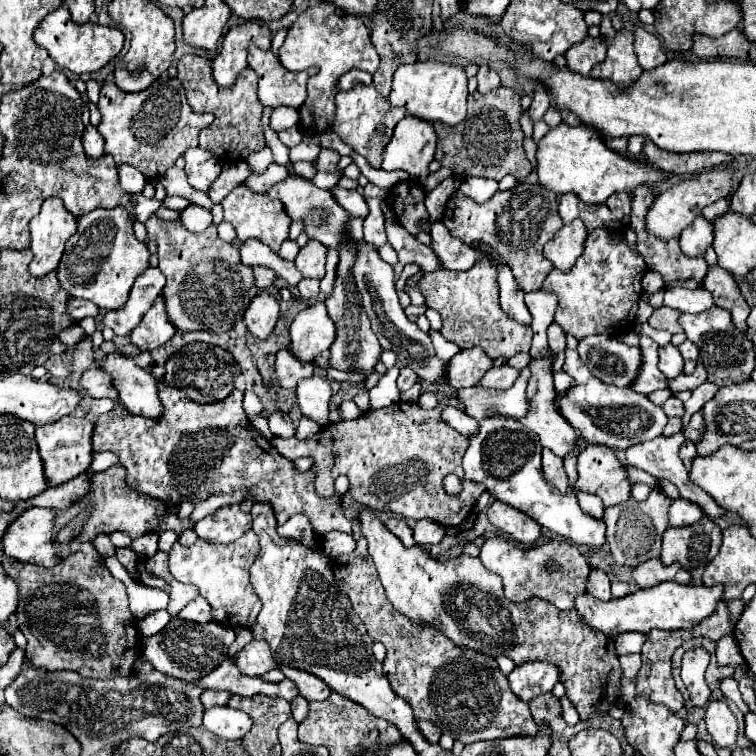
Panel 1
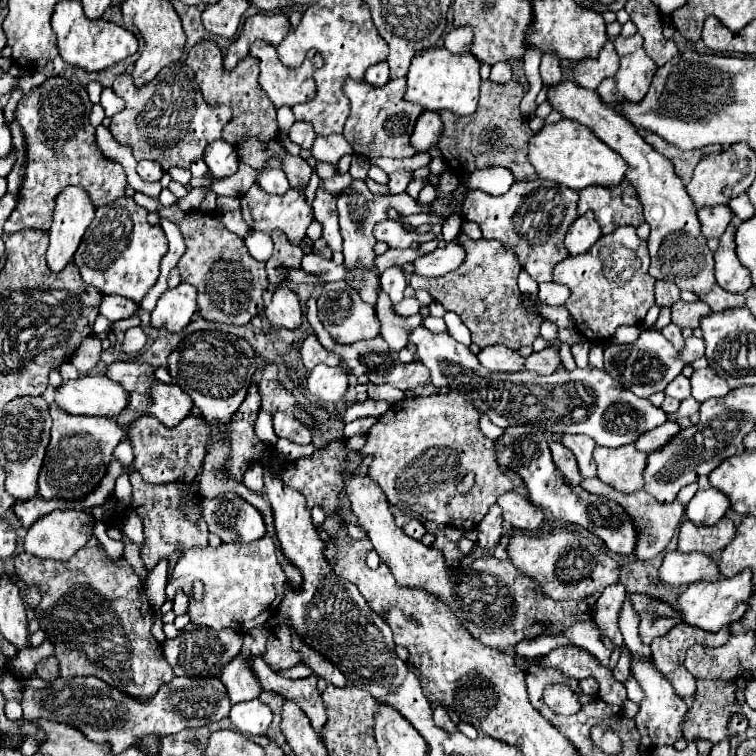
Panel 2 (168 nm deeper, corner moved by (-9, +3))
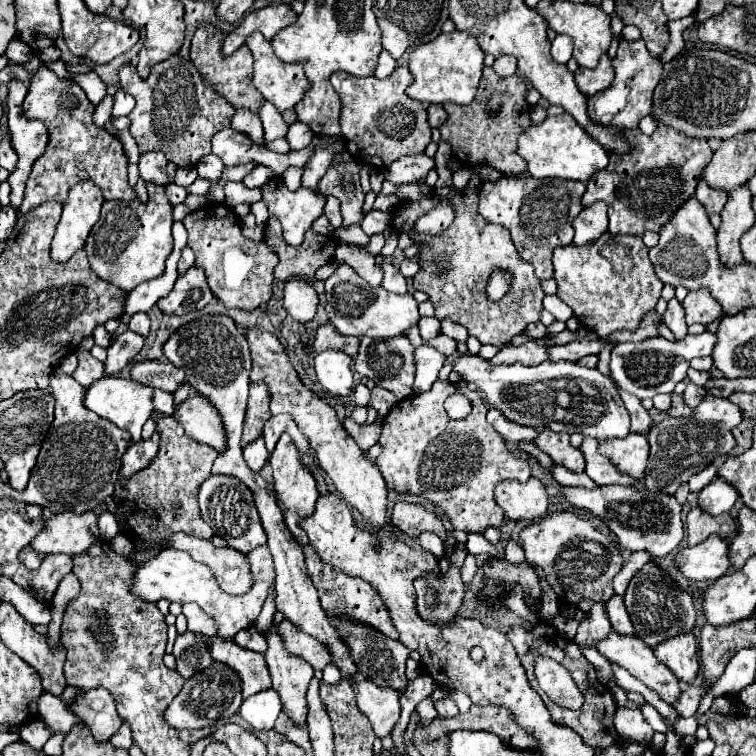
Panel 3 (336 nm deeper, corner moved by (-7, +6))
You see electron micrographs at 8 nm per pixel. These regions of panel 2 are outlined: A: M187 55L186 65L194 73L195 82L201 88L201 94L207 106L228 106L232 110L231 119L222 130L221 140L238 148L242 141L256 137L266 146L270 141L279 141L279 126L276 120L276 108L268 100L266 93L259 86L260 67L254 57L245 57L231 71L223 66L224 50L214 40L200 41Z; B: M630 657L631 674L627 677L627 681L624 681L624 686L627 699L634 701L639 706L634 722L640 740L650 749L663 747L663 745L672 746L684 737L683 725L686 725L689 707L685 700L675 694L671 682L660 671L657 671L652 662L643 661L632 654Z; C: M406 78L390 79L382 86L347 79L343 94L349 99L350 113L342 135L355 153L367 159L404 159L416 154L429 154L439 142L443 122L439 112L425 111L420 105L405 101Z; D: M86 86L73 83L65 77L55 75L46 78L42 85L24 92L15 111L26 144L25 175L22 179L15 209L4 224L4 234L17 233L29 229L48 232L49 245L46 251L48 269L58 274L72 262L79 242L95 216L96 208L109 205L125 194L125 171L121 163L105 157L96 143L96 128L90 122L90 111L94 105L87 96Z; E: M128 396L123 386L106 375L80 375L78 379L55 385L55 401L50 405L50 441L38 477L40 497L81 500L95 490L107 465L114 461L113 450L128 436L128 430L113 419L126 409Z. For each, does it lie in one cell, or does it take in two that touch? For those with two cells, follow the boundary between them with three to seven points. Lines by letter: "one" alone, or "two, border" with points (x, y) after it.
A: one
B: two, border (631, 673), (643, 693), (638, 703)
C: two, border (424, 110), (416, 118), (407, 138), (409, 146), (416, 153)
D: two, border (96, 207), (81, 188), (73, 185), (66, 186), (54, 200), (48, 231)
E: two, border (55, 403), (58, 408), (71, 414), (105, 415), (112, 418)

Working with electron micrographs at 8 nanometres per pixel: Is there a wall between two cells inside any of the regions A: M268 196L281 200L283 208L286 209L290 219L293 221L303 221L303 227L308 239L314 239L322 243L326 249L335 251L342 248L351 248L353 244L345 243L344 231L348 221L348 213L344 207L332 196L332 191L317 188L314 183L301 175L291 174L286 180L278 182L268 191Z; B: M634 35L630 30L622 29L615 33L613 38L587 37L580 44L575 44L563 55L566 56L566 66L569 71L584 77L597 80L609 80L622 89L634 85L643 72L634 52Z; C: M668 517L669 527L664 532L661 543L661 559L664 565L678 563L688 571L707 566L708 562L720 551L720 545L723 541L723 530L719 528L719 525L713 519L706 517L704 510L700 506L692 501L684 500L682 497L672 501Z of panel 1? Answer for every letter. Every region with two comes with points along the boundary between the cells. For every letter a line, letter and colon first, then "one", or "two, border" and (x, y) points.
A: one
B: two, border (605, 39), (605, 57), (589, 72), (589, 76)
C: two, border (705, 517), (687, 525), (669, 526)

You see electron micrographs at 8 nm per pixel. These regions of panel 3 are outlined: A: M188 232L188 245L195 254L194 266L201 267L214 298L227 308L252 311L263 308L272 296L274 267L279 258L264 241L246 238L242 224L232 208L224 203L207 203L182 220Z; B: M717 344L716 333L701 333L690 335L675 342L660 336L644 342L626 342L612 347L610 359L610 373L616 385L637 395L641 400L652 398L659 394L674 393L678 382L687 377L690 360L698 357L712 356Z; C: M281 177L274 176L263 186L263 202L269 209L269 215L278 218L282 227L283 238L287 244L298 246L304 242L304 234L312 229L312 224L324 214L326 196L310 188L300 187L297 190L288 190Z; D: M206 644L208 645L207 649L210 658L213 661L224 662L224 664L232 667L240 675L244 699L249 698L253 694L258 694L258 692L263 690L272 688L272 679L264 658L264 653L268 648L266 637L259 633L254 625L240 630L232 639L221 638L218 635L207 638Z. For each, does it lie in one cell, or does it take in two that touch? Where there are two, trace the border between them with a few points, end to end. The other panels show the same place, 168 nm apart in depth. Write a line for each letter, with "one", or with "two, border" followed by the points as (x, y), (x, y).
A: one
B: one
C: one
D: two, border (232, 638), (243, 647), (263, 654)

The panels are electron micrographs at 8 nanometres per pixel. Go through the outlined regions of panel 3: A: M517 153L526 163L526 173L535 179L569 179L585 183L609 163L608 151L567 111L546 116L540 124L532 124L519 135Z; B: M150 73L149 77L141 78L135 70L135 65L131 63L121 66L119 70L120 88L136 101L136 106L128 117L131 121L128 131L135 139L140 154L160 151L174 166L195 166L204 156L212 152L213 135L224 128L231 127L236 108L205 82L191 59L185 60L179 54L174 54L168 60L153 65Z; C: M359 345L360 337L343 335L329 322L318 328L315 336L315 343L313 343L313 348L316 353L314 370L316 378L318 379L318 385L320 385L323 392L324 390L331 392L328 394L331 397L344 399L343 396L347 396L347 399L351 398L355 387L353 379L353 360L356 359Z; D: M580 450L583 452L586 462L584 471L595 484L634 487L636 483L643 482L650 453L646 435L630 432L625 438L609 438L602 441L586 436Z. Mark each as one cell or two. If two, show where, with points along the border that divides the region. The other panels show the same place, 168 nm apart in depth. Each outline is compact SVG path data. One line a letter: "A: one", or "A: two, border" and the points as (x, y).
A: one
B: one
C: two, border (316, 353), (329, 348), (343, 349), (353, 359)
D: two, border (599, 441), (597, 449), (615, 466), (638, 481)

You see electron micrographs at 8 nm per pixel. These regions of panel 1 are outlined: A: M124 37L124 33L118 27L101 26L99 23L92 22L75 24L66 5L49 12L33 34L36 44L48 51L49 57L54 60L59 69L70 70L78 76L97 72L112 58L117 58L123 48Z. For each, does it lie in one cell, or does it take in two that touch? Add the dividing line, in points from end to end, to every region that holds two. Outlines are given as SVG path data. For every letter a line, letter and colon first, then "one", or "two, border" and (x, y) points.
A: one

